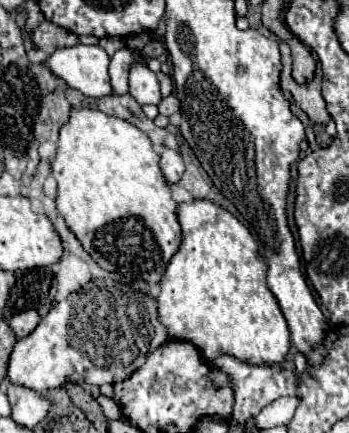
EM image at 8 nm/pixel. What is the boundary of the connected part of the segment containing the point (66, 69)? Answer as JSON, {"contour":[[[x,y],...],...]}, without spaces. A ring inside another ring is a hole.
{"contour":[[[76,44],[68,48],[56,48],[46,60],[46,68],[62,78],[70,88],[84,96],[102,98],[112,94],[108,82],[110,56],[100,46]]]}

